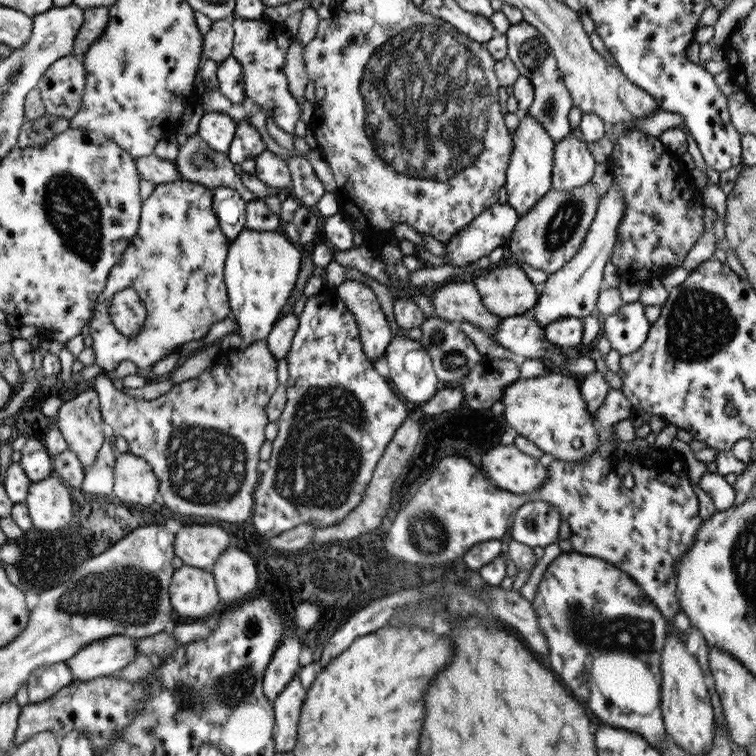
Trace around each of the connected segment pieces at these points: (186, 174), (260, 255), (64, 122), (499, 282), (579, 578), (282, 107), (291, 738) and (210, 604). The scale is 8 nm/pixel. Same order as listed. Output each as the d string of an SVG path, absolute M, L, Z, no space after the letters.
M197 133L182 138L179 142L178 150L174 165L177 169L179 179L199 183L209 190L213 190L214 188L217 188L217 186L232 188L238 192L238 195L245 203L251 199L261 199L267 205L267 208L269 208L269 210L279 218L279 208L282 198L276 195L257 197L251 191L247 190L242 185L240 176L235 174L233 165L229 163L226 154L213 151L213 149L209 148L206 142L201 140L201 137Z
M243 227L229 246L222 270L230 317L236 322L242 347L264 340L291 296L299 270L299 245L288 241L280 230L254 231Z
M44 113L41 118L25 119L16 140L16 147L40 147L67 128L69 128L68 119L47 113Z
M518 265L489 270L472 281L484 307L502 319L528 314L537 302L539 288L531 284Z
M573 550L560 552L558 556L556 556L547 566L543 577L537 585L535 597L533 597L533 600L530 603L532 609L535 611L538 625L543 631L543 636L545 636L545 642L547 642L547 652L549 654L549 656L547 656L547 660L549 660L549 666L557 672L557 676L561 678L561 682L563 682L565 686L567 686L567 676L569 676L569 680L573 680L573 682L575 682L575 680L579 678L579 674L581 674L581 672L585 672L583 668L585 668L585 666L589 666L589 660L591 660L591 658L595 658L597 654L605 652L605 650L619 650L619 652L623 652L623 654L631 654L631 656L639 658L639 660L643 662L643 666L647 666L647 668L651 670L651 682L649 682L649 684L655 684L655 688L657 688L657 684L660 684L660 670L658 666L660 652L666 636L665 618L657 610L657 607L645 596L645 593L634 583L634 580L630 579L629 576L621 572L621 570L613 567L611 564L608 564L603 560L581 555Z
M237 15L229 18L233 28L231 57L241 65L243 73L243 91L249 103L259 104L265 116L271 116L273 124L283 132L293 135L293 126L300 118L300 108L296 100L290 96L285 80L284 64L285 51L289 42L294 38L287 38L282 24L269 17L256 20L245 20Z
M295 675L271 701L273 709L272 741L274 752L289 752L296 743L297 721L306 688Z
M186 565L174 570L168 586L168 597L172 610L187 618L203 618L219 604L212 575Z

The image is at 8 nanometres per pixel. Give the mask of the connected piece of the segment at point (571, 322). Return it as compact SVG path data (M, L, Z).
M563 317L552 320L543 326L546 339L561 352L580 352L582 319L577 317Z

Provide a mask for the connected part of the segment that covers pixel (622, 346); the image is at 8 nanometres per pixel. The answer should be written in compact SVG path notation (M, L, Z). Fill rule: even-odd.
M639 302L625 303L617 312L600 318L599 333L604 334L610 348L619 355L630 355L646 339L650 323L643 315L643 307Z

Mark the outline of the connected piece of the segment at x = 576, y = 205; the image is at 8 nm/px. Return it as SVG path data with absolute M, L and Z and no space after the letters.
M591 181L575 190L549 189L537 202L517 219L515 228L508 238L507 248L516 262L529 264L547 275L561 268L576 254L588 226L594 217L598 200L595 184Z

